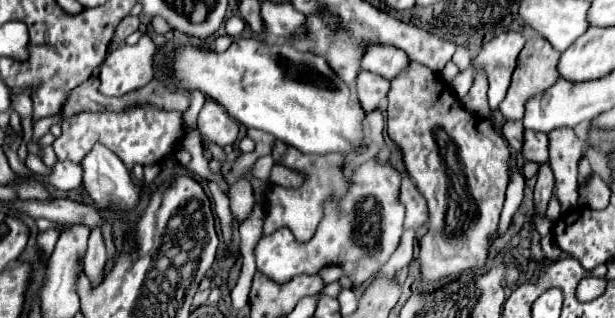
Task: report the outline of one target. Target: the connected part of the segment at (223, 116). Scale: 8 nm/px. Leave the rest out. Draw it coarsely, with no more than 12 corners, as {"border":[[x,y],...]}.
{"border":[[213,100],[197,118],[201,136],[219,146],[235,144],[239,124]]}

